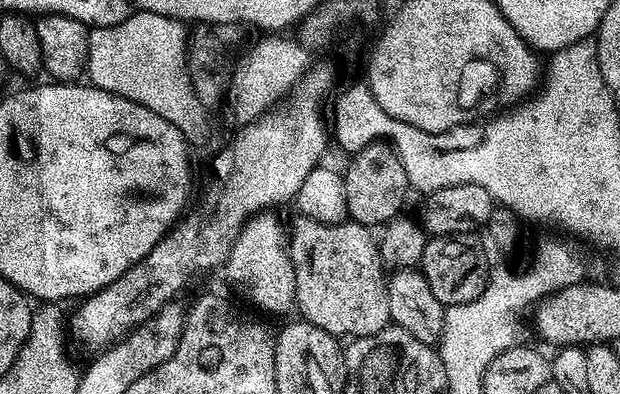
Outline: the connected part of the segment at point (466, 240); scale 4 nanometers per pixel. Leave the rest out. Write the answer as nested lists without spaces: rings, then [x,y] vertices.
[[[442,233],[429,236],[419,268],[424,274],[426,283],[430,283],[430,291],[434,291],[434,299],[446,307],[470,303],[482,295],[488,282],[490,264],[488,253],[482,242],[471,233]]]

